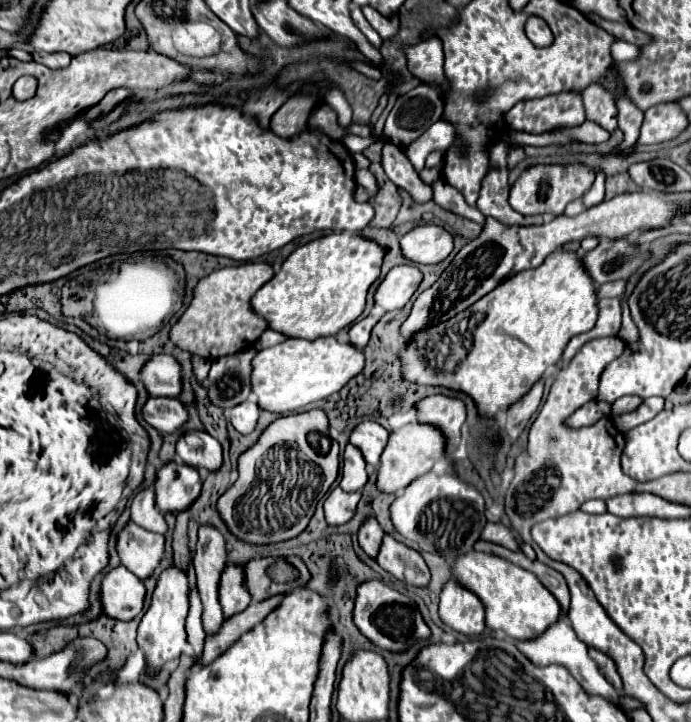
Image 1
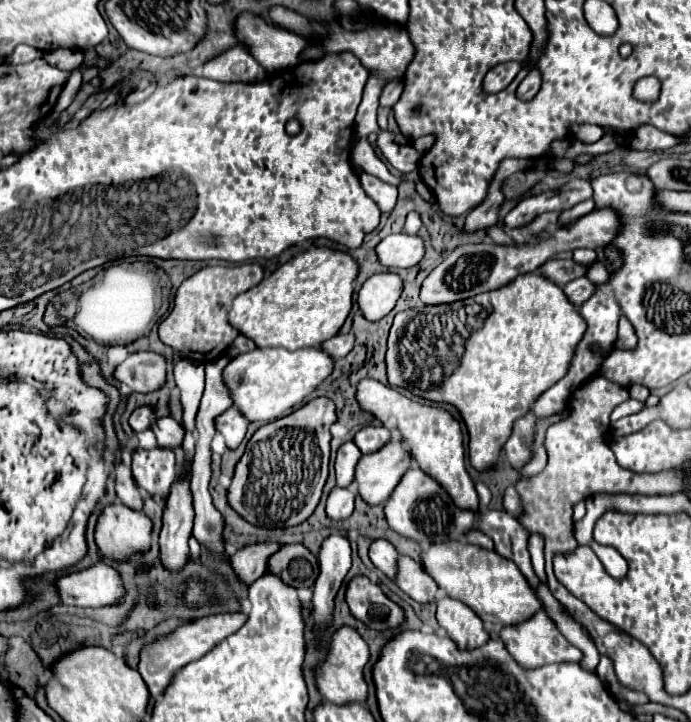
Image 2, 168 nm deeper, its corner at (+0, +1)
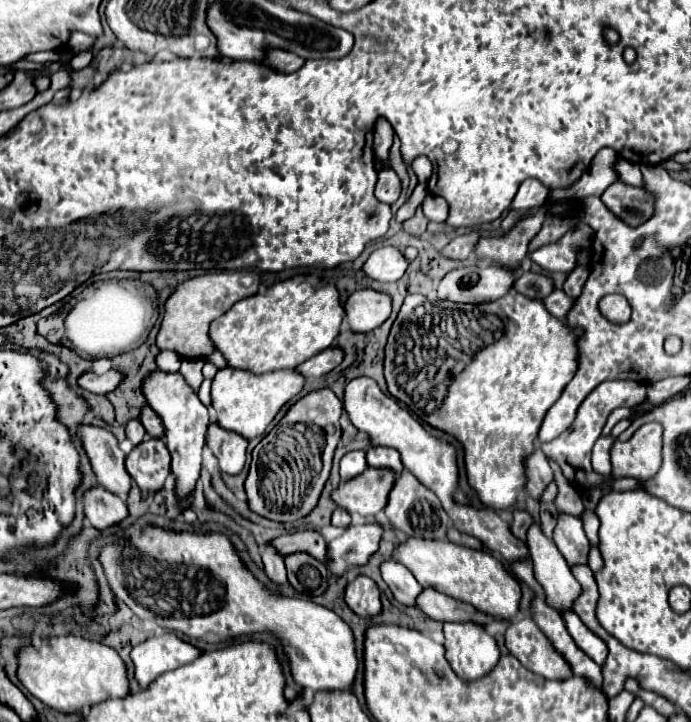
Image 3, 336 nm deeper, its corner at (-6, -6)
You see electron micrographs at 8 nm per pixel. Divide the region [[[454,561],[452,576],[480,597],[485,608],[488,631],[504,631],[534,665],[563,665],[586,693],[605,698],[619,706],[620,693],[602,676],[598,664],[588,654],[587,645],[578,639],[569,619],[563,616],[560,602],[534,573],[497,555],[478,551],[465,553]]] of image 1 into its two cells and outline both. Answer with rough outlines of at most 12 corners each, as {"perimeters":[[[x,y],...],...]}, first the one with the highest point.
{"perimeters":[[[478,551],[452,576],[480,597],[488,631],[518,644],[563,619],[527,569]],[[567,617],[517,646],[534,665],[563,665],[586,693],[619,706]]]}

